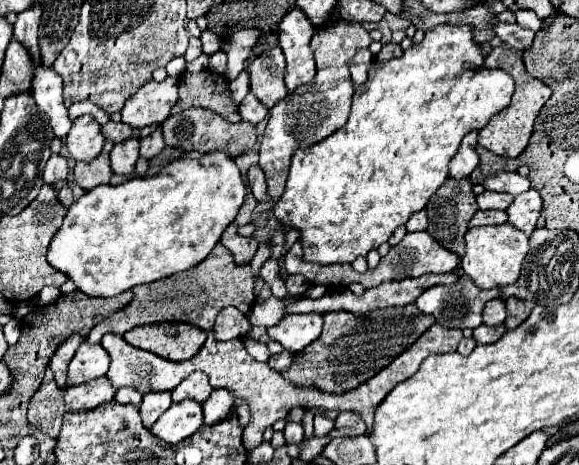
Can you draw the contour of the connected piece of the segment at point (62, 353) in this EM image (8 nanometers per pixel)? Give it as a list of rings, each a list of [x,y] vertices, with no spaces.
[[[73,334],[73,336],[69,336],[67,340],[63,340],[63,342],[59,344],[59,348],[53,352],[53,356],[51,356],[51,360],[49,360],[49,368],[53,370],[59,388],[65,386],[67,364],[69,364],[69,360],[73,358],[73,354],[77,352],[77,348],[79,348],[79,344],[81,344],[83,340],[85,340],[85,338],[83,338],[81,334]]]

